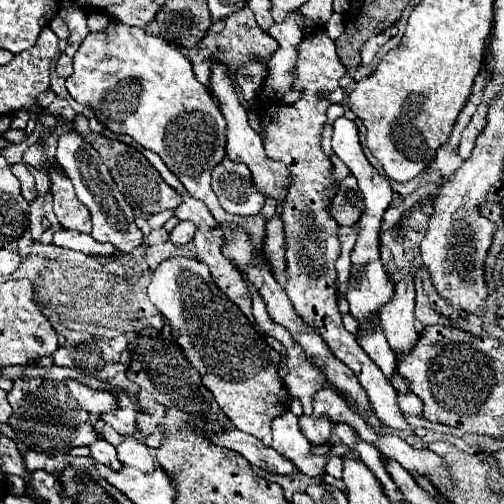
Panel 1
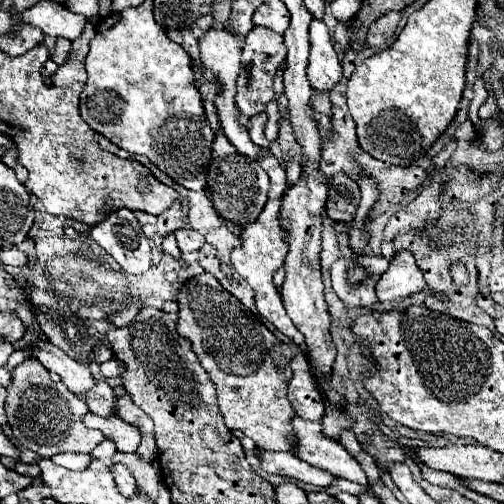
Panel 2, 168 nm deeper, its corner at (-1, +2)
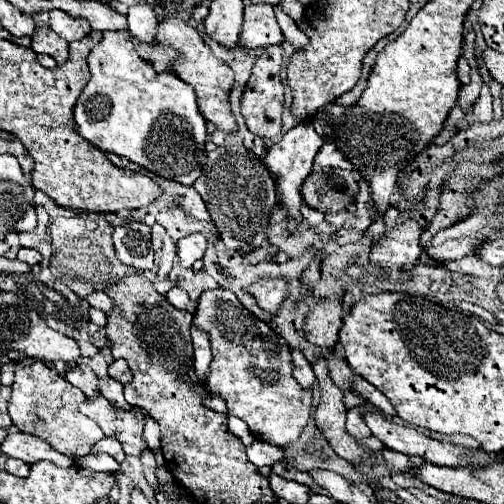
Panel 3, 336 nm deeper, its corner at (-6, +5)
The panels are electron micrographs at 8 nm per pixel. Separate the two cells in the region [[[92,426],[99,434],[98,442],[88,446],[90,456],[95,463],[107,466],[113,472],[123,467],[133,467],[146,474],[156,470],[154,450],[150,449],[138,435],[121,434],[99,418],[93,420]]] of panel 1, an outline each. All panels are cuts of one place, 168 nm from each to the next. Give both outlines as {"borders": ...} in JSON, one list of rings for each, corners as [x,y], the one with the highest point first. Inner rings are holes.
{"borders":[[[[99,418],[93,420],[92,426],[100,438],[115,446],[117,456],[123,467],[133,467],[146,474],[156,470],[154,450],[150,449],[138,435],[121,434]]],[[[99,437],[98,442],[88,447],[90,449],[90,456],[95,463],[107,466],[108,470],[113,470],[113,472],[120,471],[123,468],[123,464],[121,464],[117,456],[115,446],[109,443],[109,441]]]]}

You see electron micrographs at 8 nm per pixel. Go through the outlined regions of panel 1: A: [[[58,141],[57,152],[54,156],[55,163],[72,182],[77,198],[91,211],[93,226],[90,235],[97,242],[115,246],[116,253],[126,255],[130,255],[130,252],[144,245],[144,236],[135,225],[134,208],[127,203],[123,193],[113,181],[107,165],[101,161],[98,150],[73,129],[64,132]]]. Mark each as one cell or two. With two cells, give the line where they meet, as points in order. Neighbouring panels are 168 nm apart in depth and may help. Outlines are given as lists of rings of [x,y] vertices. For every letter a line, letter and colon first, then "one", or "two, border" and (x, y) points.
A: one

